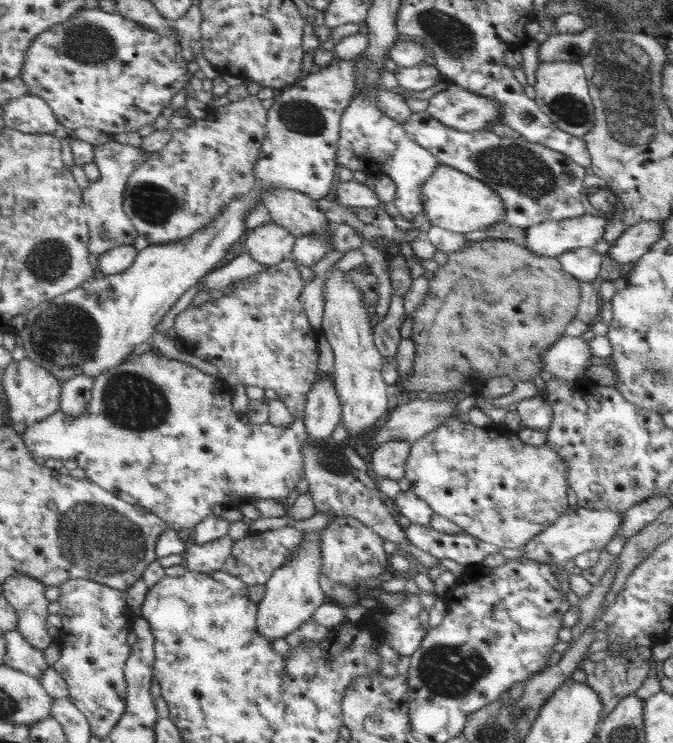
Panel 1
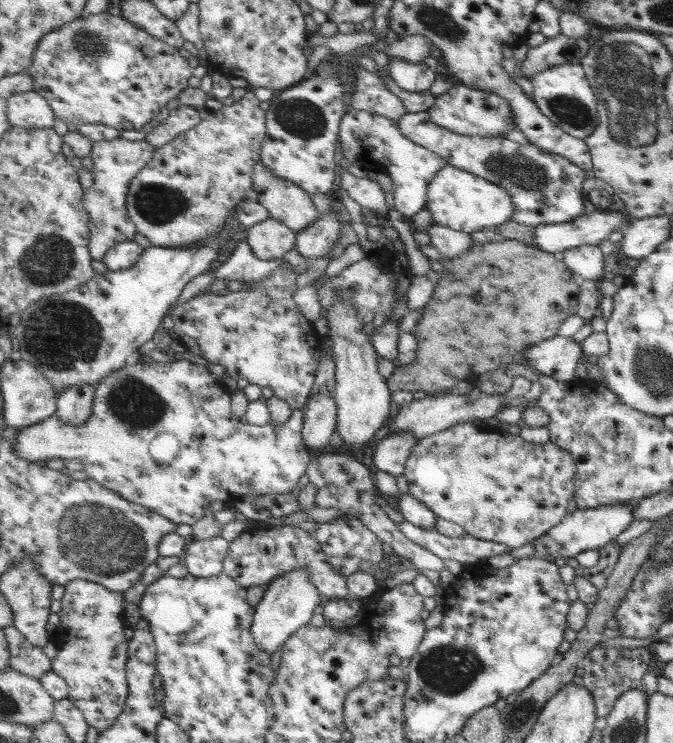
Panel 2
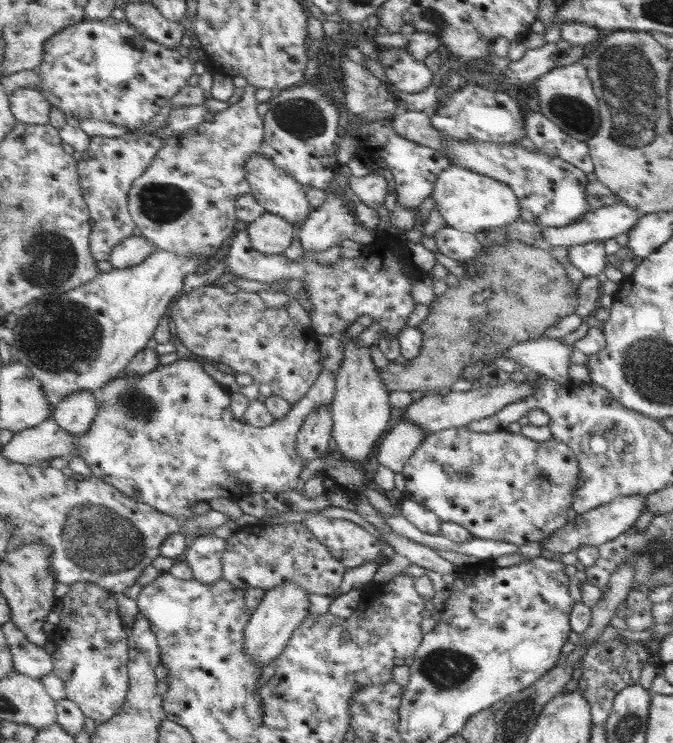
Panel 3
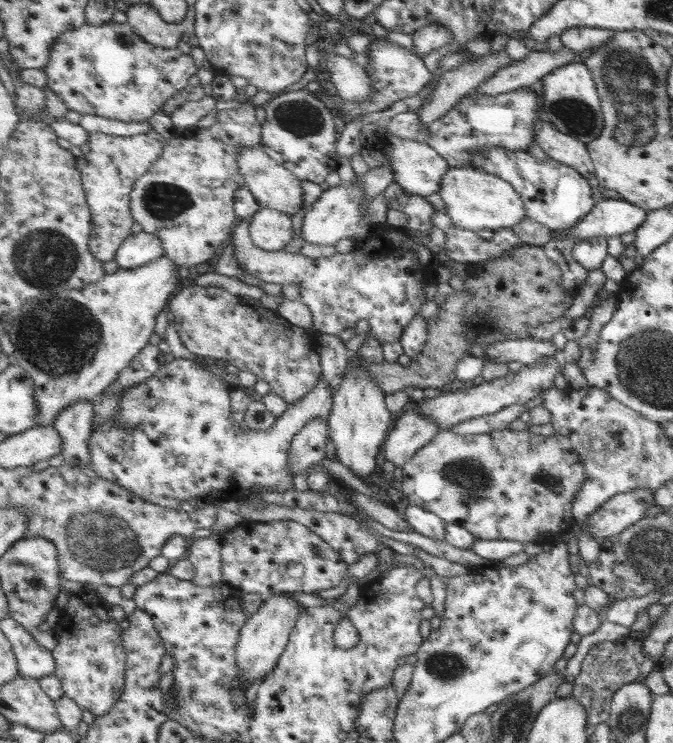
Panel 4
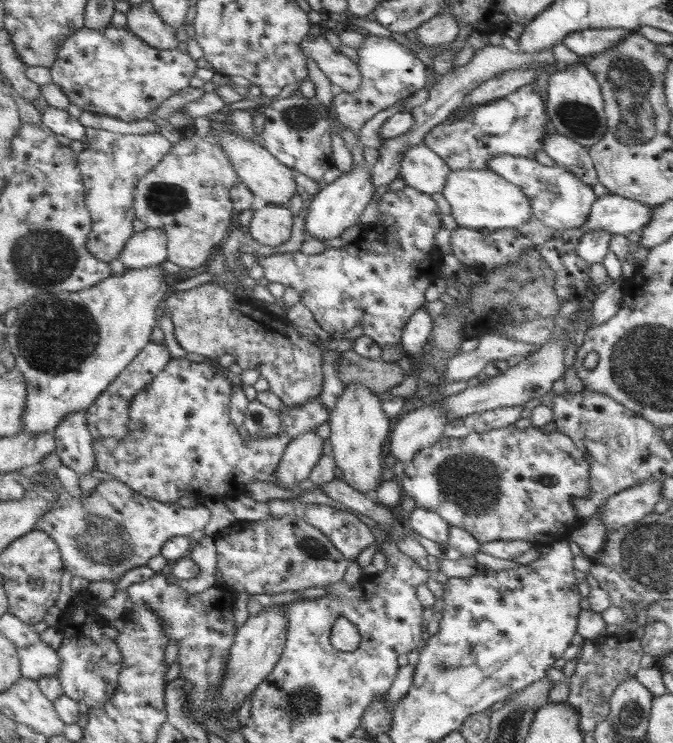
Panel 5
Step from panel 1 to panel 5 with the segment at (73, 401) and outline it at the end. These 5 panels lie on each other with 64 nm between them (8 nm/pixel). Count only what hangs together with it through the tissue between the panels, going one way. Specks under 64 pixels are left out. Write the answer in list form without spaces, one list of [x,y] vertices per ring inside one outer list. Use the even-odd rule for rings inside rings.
[[[85,412],[73,414],[67,420],[63,420],[63,424],[53,434],[57,436],[55,454],[63,458],[63,466],[73,470],[77,478],[81,476],[93,478],[93,472],[99,472],[95,438],[87,428]]]

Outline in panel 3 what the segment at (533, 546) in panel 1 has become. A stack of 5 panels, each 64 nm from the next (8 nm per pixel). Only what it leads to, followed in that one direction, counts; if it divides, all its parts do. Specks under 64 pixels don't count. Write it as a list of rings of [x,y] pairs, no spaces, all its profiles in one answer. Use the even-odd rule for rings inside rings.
[[[631,494],[631,496],[617,496],[613,502],[607,502],[595,510],[587,510],[585,514],[577,516],[573,520],[573,524],[563,526],[561,530],[555,530],[549,538],[541,540],[543,552],[545,554],[567,554],[567,552],[575,552],[581,544],[595,544],[595,546],[603,546],[603,542],[611,542],[611,538],[619,538],[623,532],[627,532],[629,528],[635,526],[639,514],[647,508],[645,504],[645,496],[643,494]]]

